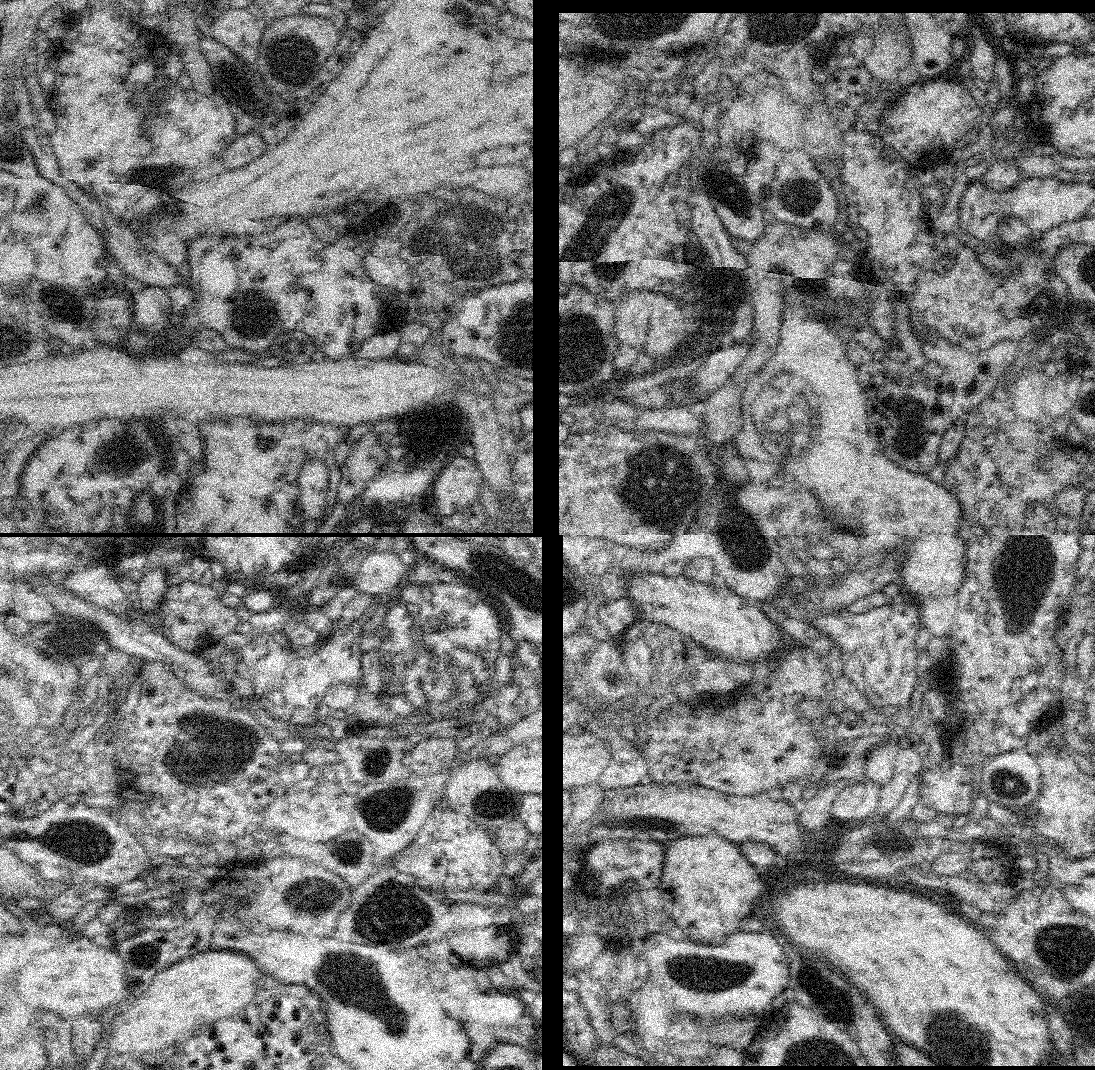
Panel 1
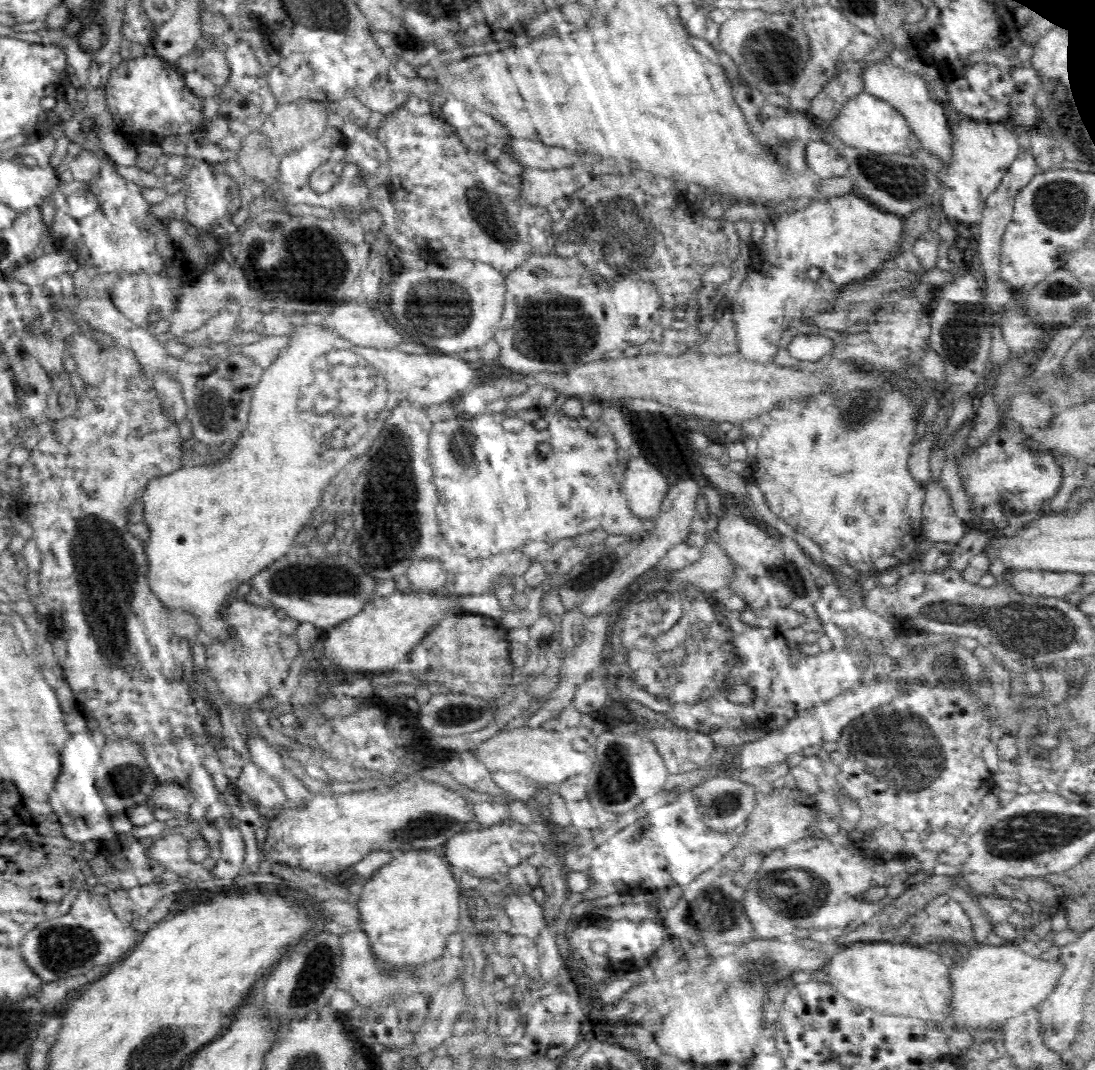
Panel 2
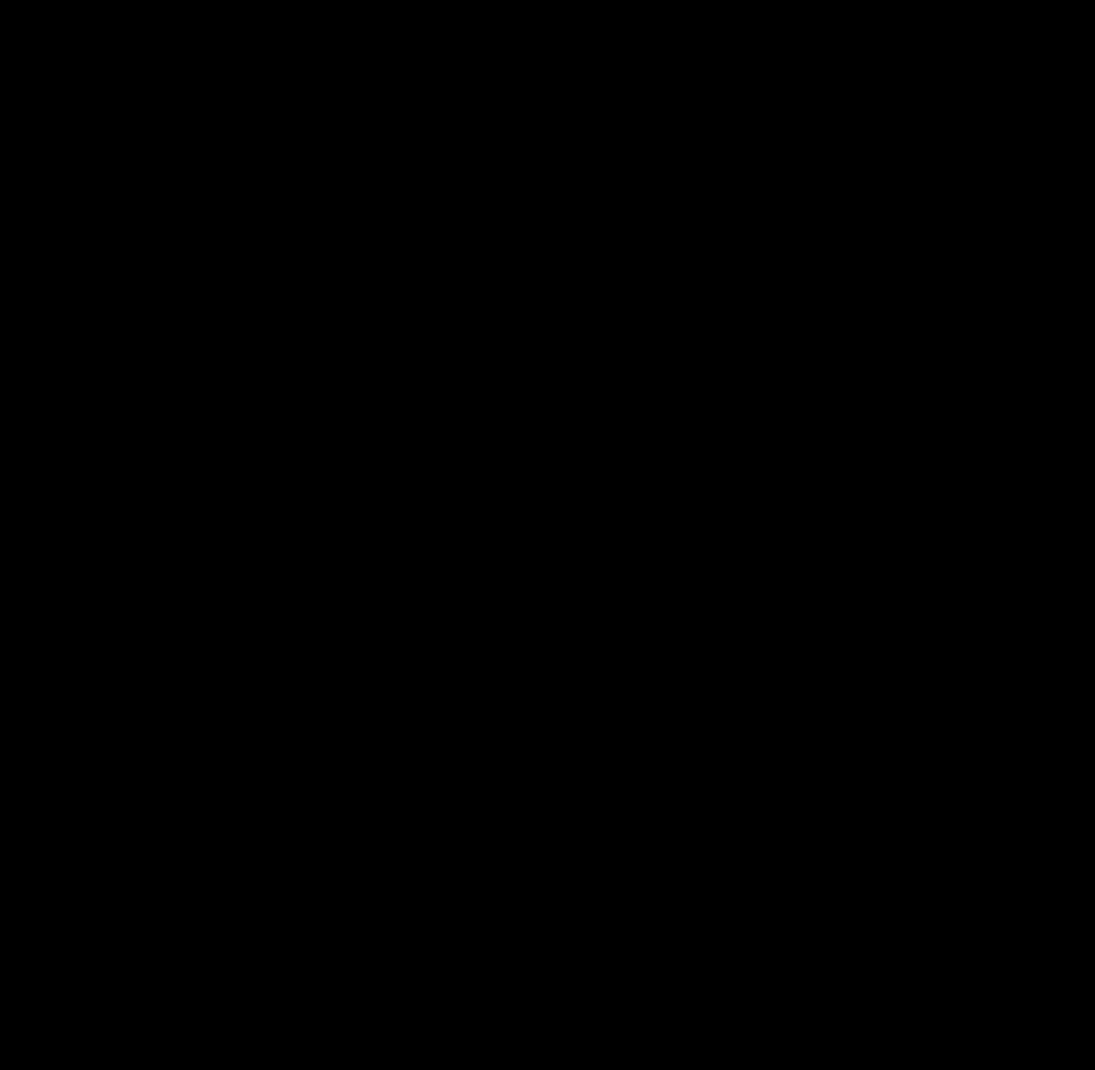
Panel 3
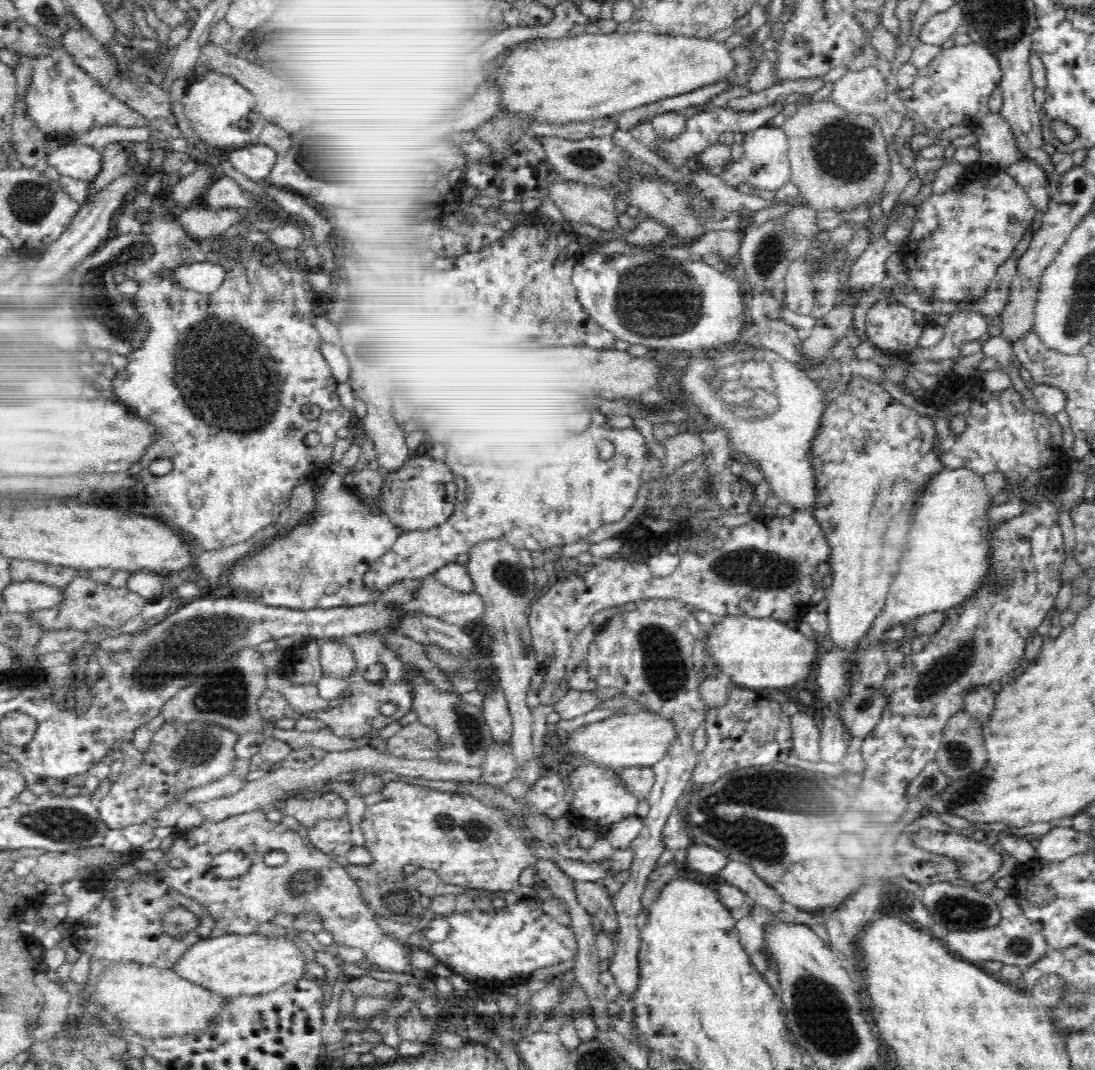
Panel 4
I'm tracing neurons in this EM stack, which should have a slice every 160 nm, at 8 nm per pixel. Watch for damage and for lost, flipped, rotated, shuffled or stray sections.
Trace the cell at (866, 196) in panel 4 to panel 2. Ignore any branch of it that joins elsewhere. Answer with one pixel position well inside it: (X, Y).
(293, 124)

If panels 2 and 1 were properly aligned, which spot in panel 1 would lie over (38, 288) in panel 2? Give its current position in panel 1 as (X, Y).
(1051, 298)

